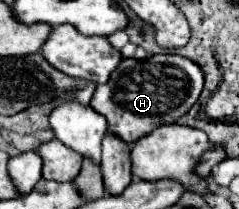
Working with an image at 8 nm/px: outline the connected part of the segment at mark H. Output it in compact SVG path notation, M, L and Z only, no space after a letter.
M157 54L145 60L123 58L109 82L97 86L91 106L107 118L109 132L133 144L163 124L175 124L197 102L201 88L201 68L179 54Z

